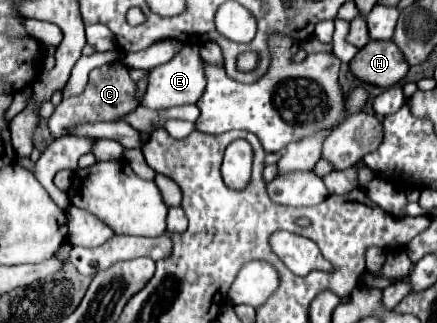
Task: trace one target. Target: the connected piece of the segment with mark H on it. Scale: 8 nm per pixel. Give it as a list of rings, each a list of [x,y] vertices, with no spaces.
[[[393,40],[369,42],[357,52],[349,66],[359,80],[383,88],[397,84],[409,70],[403,52],[399,52],[399,46],[395,46]]]

